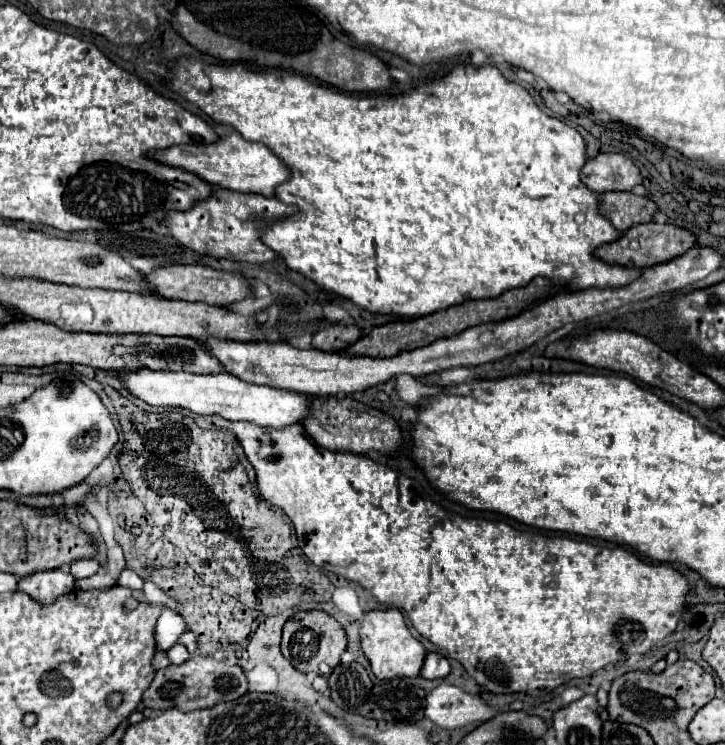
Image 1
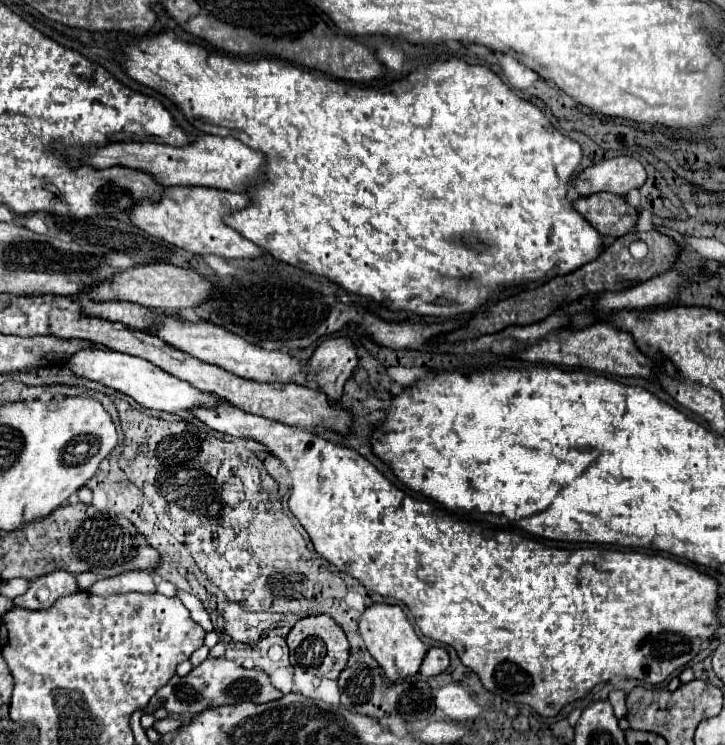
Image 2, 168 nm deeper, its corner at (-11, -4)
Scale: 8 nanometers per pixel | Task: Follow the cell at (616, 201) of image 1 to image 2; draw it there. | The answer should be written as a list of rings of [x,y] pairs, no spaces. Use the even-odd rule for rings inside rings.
[[[599,192],[573,202],[573,208],[599,232],[613,238],[625,236],[637,224],[637,210],[623,196]]]

